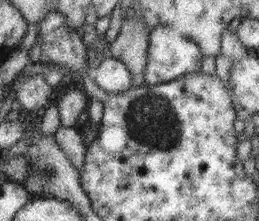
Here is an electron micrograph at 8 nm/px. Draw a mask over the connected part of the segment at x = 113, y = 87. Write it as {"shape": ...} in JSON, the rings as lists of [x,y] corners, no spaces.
{"shape":[[[112,55],[93,69],[93,77],[96,85],[106,93],[126,92],[133,87],[130,68]]]}

